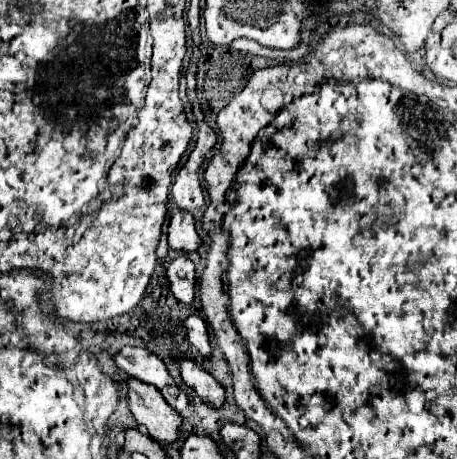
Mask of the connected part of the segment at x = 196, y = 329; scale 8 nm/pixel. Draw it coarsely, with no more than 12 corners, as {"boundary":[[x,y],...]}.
{"boundary":[[199,316],[183,320],[189,342],[211,356],[209,328]]}

